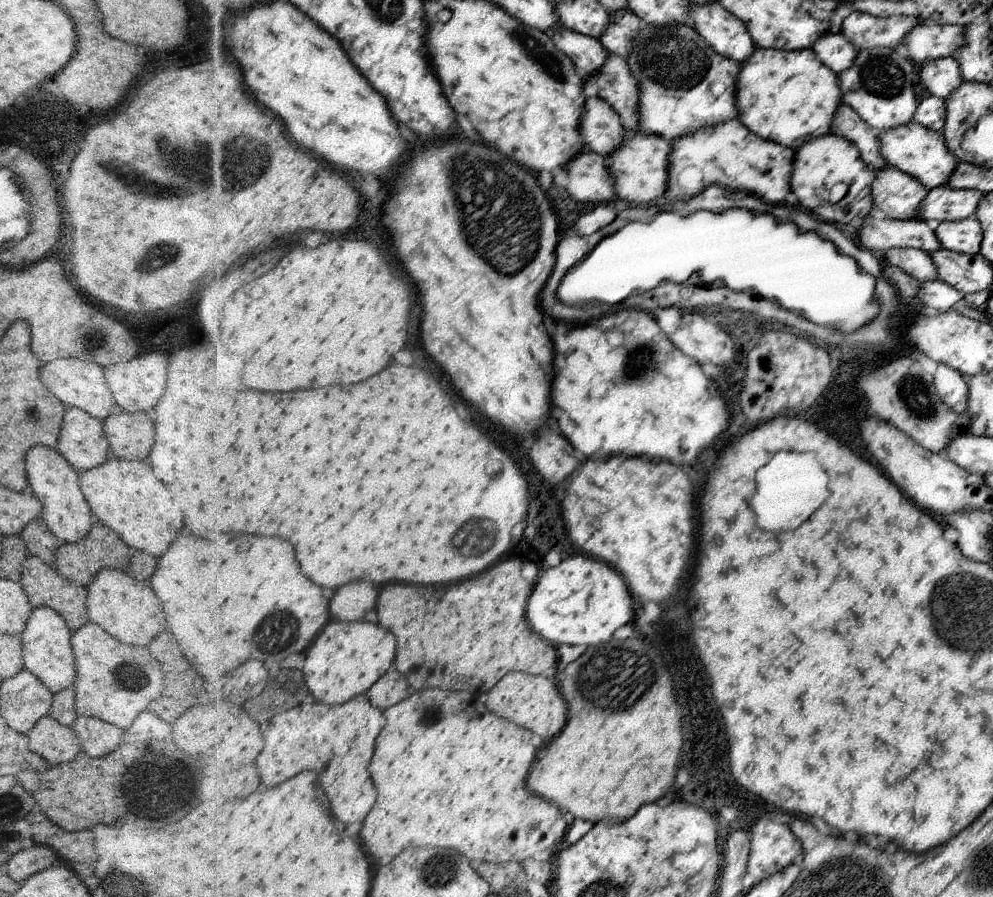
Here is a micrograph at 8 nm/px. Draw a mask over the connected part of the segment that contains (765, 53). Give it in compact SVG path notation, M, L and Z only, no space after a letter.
M757 49L748 63L742 66L739 82L739 104L742 123L753 134L763 140L772 140L797 152L812 139L830 133L838 108L843 104L843 90L838 83L838 74L819 60L813 49L780 51L779 49Z

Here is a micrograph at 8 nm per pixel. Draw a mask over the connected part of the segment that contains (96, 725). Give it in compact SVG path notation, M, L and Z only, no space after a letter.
M77 717L72 728L80 742L81 751L94 759L110 755L123 741L124 730L97 717Z

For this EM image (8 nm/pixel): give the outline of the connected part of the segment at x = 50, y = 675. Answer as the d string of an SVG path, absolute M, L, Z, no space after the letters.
M39 606L31 613L25 630L20 635L23 644L21 653L23 668L31 671L53 696L73 687L76 681L77 673L71 646L71 634L65 621L52 608Z

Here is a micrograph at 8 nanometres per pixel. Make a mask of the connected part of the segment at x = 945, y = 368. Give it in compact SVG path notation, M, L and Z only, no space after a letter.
M938 363L936 374L932 377L933 389L947 406L957 413L967 411L968 389L966 377L949 365Z

